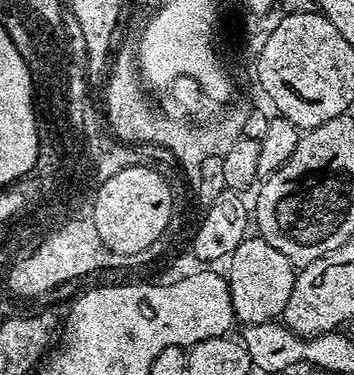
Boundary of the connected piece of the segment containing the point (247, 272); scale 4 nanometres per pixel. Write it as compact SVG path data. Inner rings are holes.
M249 236L238 248L234 248L232 257L227 259L226 277L232 307L241 323L253 326L263 322L279 319L286 308L286 300L290 300L290 292L294 288L297 271L291 260L282 256L278 248L270 248L266 240L259 236Z

